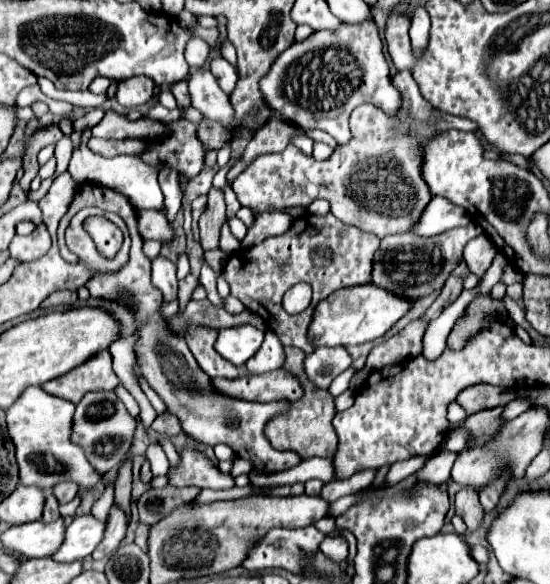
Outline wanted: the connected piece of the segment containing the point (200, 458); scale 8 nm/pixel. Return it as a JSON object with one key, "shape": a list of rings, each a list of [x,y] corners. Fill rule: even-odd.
{"shape":[[[182,447],[178,451],[180,461],[168,471],[168,483],[174,487],[198,487],[198,489],[228,489],[234,487],[234,477],[222,473],[218,465],[196,447]]]}

